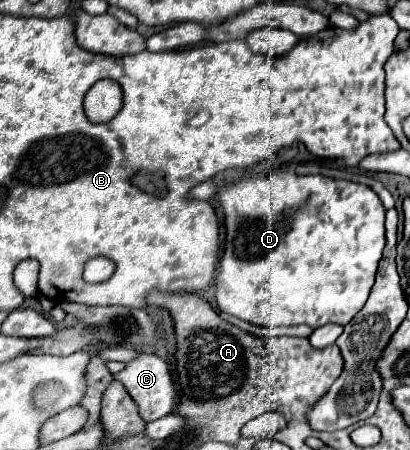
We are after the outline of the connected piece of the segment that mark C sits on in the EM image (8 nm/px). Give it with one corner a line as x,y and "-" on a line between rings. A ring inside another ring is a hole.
138,353
136,359
128,361
126,367
114,375
130,393
130,397
136,401
138,405
138,413
144,421
156,421
164,415
170,415
176,409
178,403
178,393
174,389
172,383
172,375
168,369
168,363
164,359
160,359
154,353

